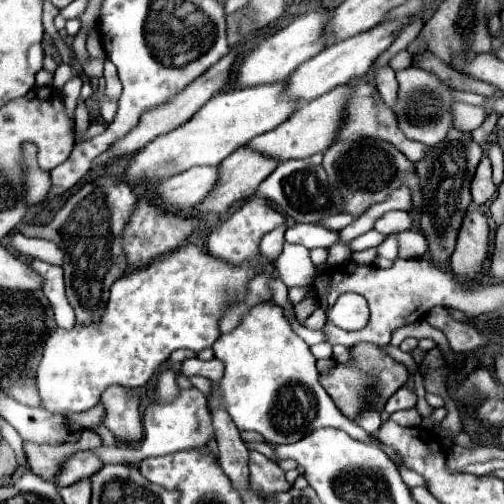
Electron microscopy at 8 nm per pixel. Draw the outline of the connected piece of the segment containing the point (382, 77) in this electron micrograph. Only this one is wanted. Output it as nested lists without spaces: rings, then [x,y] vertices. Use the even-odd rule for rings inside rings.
[[[373,66],[373,76],[375,76],[375,84],[377,84],[379,94],[383,96],[387,106],[391,106],[395,102],[395,92],[397,92],[397,80],[395,80],[393,68]]]

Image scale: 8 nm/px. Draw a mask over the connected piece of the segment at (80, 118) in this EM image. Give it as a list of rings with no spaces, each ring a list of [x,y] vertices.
[[[77,102],[77,120],[75,120],[75,138],[77,138],[77,144],[83,142],[83,134],[87,132],[89,128],[89,112],[85,108],[85,102]]]

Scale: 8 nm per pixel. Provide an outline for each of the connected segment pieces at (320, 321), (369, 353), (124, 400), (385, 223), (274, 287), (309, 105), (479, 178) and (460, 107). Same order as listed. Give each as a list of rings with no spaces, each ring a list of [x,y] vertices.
[[[319,306],[319,308],[311,314],[311,318],[305,320],[305,326],[311,328],[311,330],[319,330],[319,328],[325,326],[325,322],[327,322],[327,318],[325,318],[325,308]]]
[[[363,342],[353,346],[353,362],[335,364],[335,368],[329,374],[321,376],[321,384],[327,390],[327,394],[333,398],[337,408],[345,416],[353,418],[359,412],[359,408],[365,406],[383,410],[385,402],[391,398],[391,394],[395,394],[401,386],[405,386],[407,378],[409,378],[409,370],[405,368],[405,364],[393,360],[383,348]]]
[[[111,386],[103,392],[101,402],[105,406],[105,426],[113,436],[129,446],[135,446],[143,438],[139,396],[129,396],[127,388]]]
[[[395,210],[395,212],[387,212],[383,214],[375,224],[373,228],[381,234],[389,234],[389,232],[403,232],[403,230],[409,230],[413,224],[413,218],[409,212],[401,212],[401,210]]]
[[[277,280],[277,284],[271,284],[271,292],[273,292],[273,300],[275,302],[279,302],[281,306],[285,306],[285,308],[291,308],[291,304],[287,302],[287,286],[281,282],[281,280]]]
[[[339,86],[311,102],[303,102],[283,124],[279,124],[275,130],[265,132],[257,138],[253,138],[251,142],[247,142],[247,146],[267,158],[273,158],[277,162],[285,162],[285,160],[295,160],[295,158],[309,158],[317,152],[325,152],[333,138],[337,136],[339,124],[341,124],[341,116],[343,116],[343,104],[349,96],[349,88],[347,86]]]
[[[483,156],[481,162],[479,162],[479,168],[473,176],[473,182],[471,182],[473,202],[479,206],[479,204],[487,202],[489,198],[493,198],[495,192],[497,192],[497,186],[491,180],[491,162],[489,162],[487,156]]]
[[[455,103],[452,106],[454,126],[465,132],[471,132],[482,125],[486,114],[481,106]]]

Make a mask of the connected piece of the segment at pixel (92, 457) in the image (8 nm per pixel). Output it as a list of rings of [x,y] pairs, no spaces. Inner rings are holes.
[[[75,452],[75,456],[67,460],[67,466],[63,466],[63,472],[55,476],[55,484],[71,486],[83,478],[91,478],[95,472],[99,472],[99,468],[103,468],[103,462],[95,452]]]

